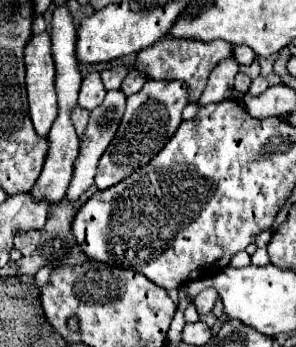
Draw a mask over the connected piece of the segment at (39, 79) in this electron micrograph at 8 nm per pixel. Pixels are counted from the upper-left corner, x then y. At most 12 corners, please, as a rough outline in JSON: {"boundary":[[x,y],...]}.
{"boundary":[[50,34],[24,48],[34,128],[48,136],[58,114]]}

